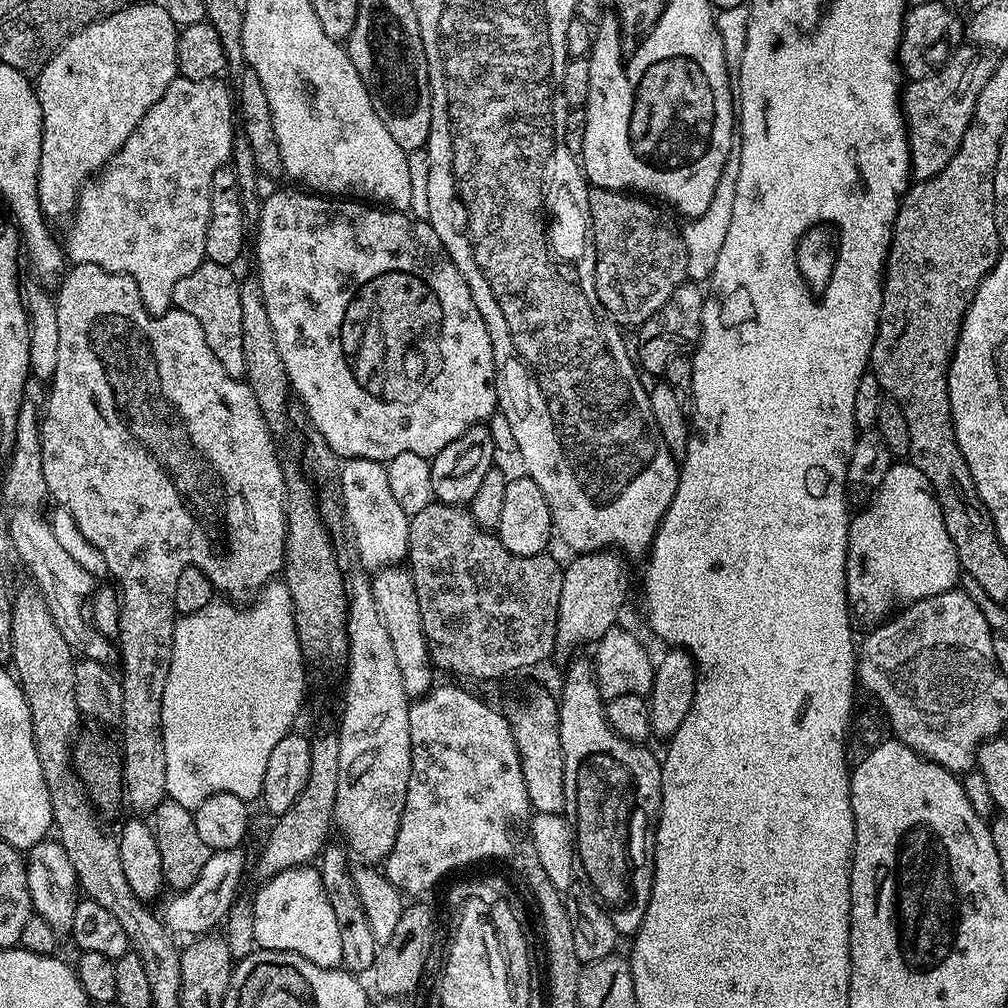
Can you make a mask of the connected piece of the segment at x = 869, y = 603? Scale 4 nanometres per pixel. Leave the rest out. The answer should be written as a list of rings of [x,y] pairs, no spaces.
[[[893,462],[886,470],[886,478],[882,478],[871,496],[872,501],[848,522],[846,594],[848,610],[857,625],[879,626],[909,604],[934,598],[934,594],[953,591],[962,573],[954,542],[950,542],[950,534],[946,534],[946,522],[930,486],[930,478],[926,478],[918,466],[910,462]]]

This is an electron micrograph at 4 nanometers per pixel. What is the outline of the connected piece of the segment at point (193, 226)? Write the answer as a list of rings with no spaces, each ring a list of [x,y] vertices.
[[[177,75],[176,79],[170,82],[166,94],[162,94],[162,98],[158,98],[158,102],[154,102],[154,106],[150,106],[150,110],[142,118],[142,122],[138,122],[138,126],[130,134],[130,138],[126,138],[124,145],[112,155],[111,160],[81,188],[80,197],[76,200],[75,213],[70,220],[72,225],[68,228],[68,244],[66,240],[67,259],[72,264],[102,266],[102,270],[107,272],[117,272],[134,278],[134,282],[142,294],[142,302],[152,316],[161,316],[162,313],[173,307],[175,284],[182,278],[186,278],[186,274],[194,274],[194,270],[198,270],[198,266],[203,264],[206,259],[204,251],[206,250],[206,226],[210,222],[210,182],[214,182],[214,170],[225,167],[231,161],[234,139],[234,131],[232,132],[234,96],[230,88],[227,88],[222,81],[223,79],[220,78],[191,80]]]

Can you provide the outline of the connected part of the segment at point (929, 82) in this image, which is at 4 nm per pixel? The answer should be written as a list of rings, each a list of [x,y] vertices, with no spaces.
[[[961,46],[945,64],[927,73],[921,80],[903,85],[902,107],[908,130],[913,181],[934,178],[950,162],[950,158],[954,158],[962,142],[962,134],[966,134],[966,126],[970,126],[978,94],[982,94],[982,86],[990,82],[990,74],[994,74],[997,59],[997,53],[987,48]]]

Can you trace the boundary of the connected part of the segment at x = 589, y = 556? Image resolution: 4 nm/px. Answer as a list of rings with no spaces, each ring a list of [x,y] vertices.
[[[616,550],[581,552],[563,565],[562,598],[558,598],[556,647],[562,653],[572,652],[583,644],[600,640],[606,630],[617,623],[624,599],[628,596],[628,568],[625,557]]]

